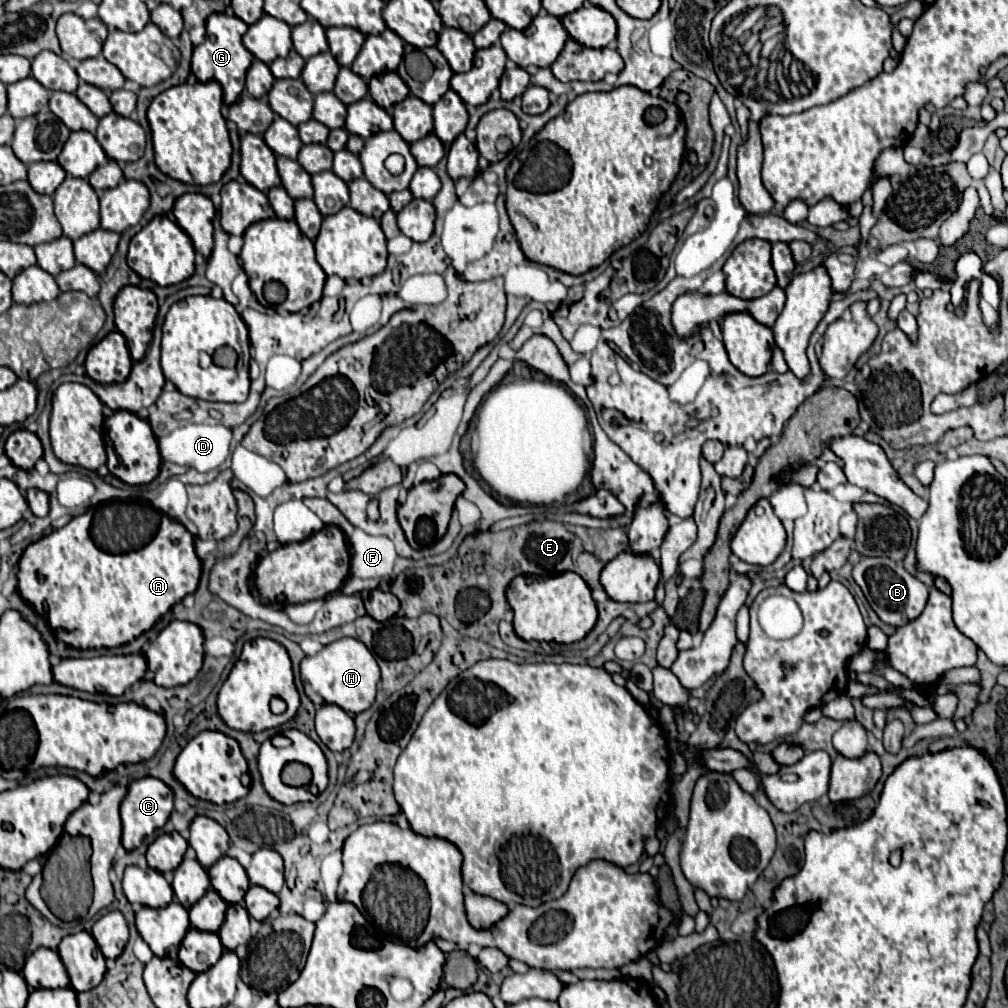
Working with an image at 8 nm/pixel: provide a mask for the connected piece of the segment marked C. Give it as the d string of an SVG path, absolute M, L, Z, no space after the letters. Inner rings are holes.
M145 776L129 784L129 792L121 802L121 822L123 822L123 848L137 848L145 836L153 834L155 828L163 828L167 818L173 812L173 790L159 778Z

